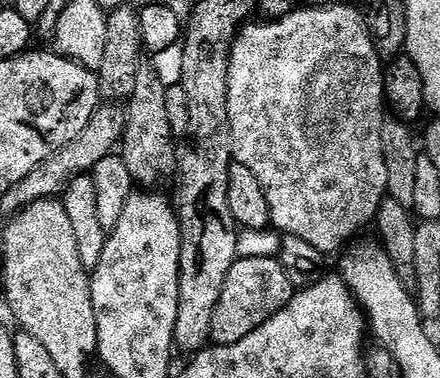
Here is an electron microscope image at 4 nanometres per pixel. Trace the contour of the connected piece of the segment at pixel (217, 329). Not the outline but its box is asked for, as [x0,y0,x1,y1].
[211,256,293,344]

